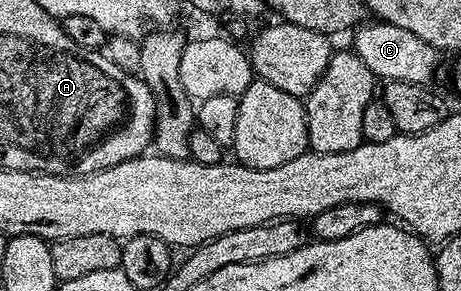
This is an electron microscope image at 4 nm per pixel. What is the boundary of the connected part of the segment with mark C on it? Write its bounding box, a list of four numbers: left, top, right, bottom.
[353,19,443,85]

